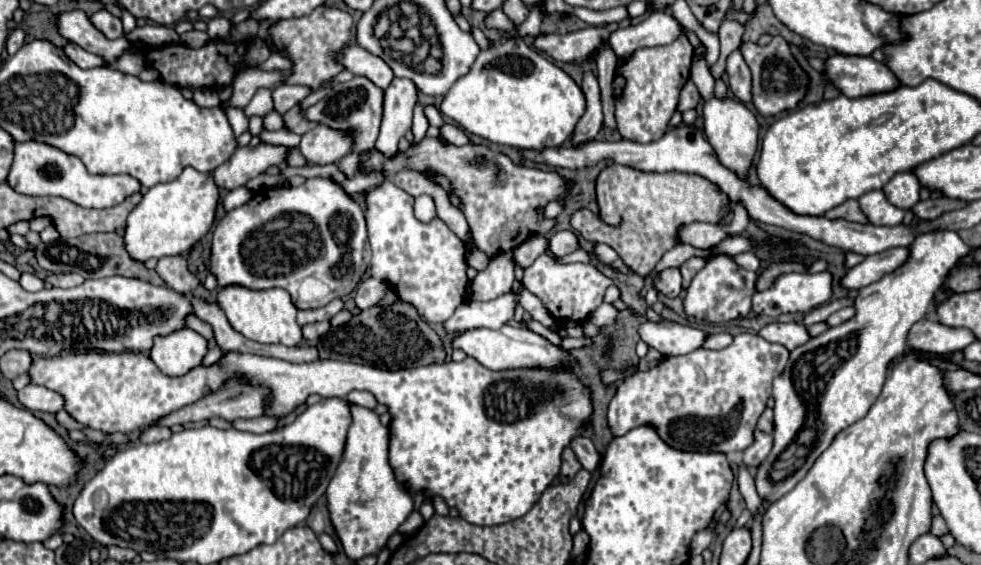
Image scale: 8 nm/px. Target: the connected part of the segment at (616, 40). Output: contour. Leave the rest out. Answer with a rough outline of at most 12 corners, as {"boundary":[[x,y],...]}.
{"boundary":[[654,12],[638,24],[610,32],[618,58],[640,48],[670,44],[680,22]]}

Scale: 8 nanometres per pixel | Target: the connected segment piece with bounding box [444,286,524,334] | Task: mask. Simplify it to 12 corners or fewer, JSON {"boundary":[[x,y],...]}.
{"boundary":[[524,286],[490,302],[468,300],[444,322],[456,334],[498,330],[514,318]]}

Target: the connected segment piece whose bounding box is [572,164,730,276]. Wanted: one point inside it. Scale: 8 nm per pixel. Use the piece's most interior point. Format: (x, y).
(652, 206)

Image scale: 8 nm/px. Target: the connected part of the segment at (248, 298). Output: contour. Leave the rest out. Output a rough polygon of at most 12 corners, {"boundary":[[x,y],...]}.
{"boundary":[[282,288],[218,290],[230,326],[260,344],[298,346]]}

